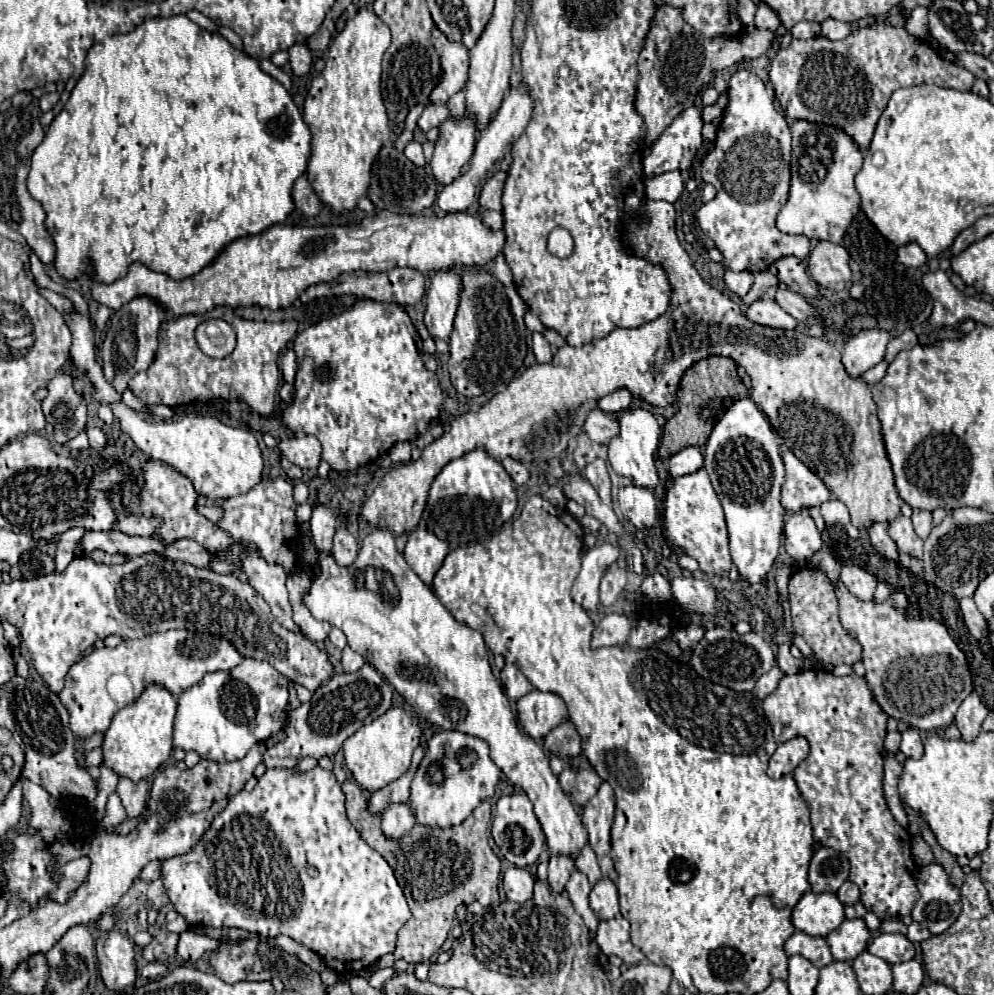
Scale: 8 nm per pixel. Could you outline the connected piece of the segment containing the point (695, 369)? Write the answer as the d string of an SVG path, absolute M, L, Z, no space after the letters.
M706 357L698 363L694 363L686 375L682 377L680 383L680 391L678 391L678 413L674 413L666 425L664 425L664 433L662 433L662 443L658 449L658 455L662 459L668 459L670 455L678 453L680 449L694 445L694 447L702 447L714 425L718 423L718 417L722 417L722 413L726 413L726 409L738 401L740 397L740 377L736 375L736 365L732 359L728 357Z

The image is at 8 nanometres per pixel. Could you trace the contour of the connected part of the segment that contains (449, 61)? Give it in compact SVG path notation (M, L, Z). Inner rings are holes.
M432 29L432 45L438 49L442 61L442 81L430 93L428 103L448 103L448 99L458 93L468 79L468 49L462 43L450 41L440 29Z

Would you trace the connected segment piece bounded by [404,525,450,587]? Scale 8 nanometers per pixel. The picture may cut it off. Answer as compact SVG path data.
M418 525L416 531L408 535L408 543L404 549L406 563L414 569L414 573L432 587L434 573L442 567L442 561L448 553L448 543L432 535L424 525Z

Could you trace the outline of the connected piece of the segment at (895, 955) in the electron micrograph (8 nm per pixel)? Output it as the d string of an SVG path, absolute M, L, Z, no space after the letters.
M878 933L872 937L868 951L880 959L884 959L890 965L904 963L914 959L916 949L914 945L900 933Z

